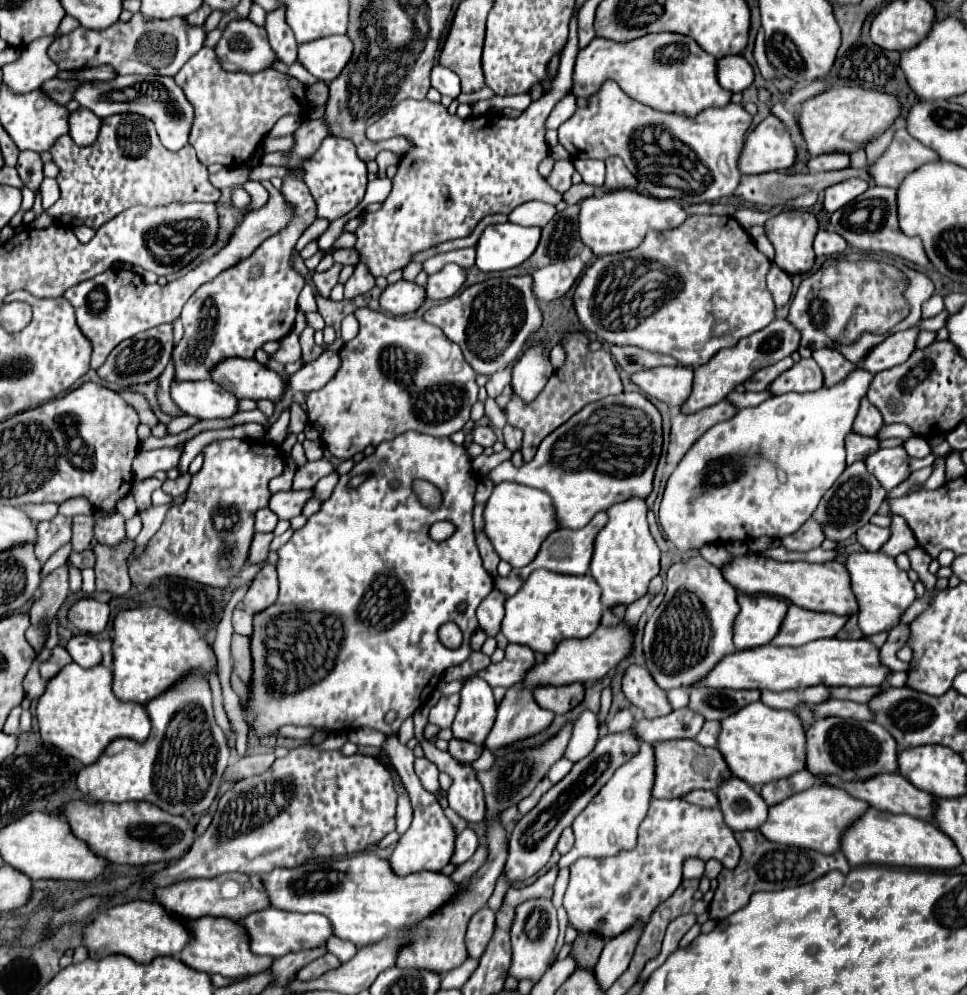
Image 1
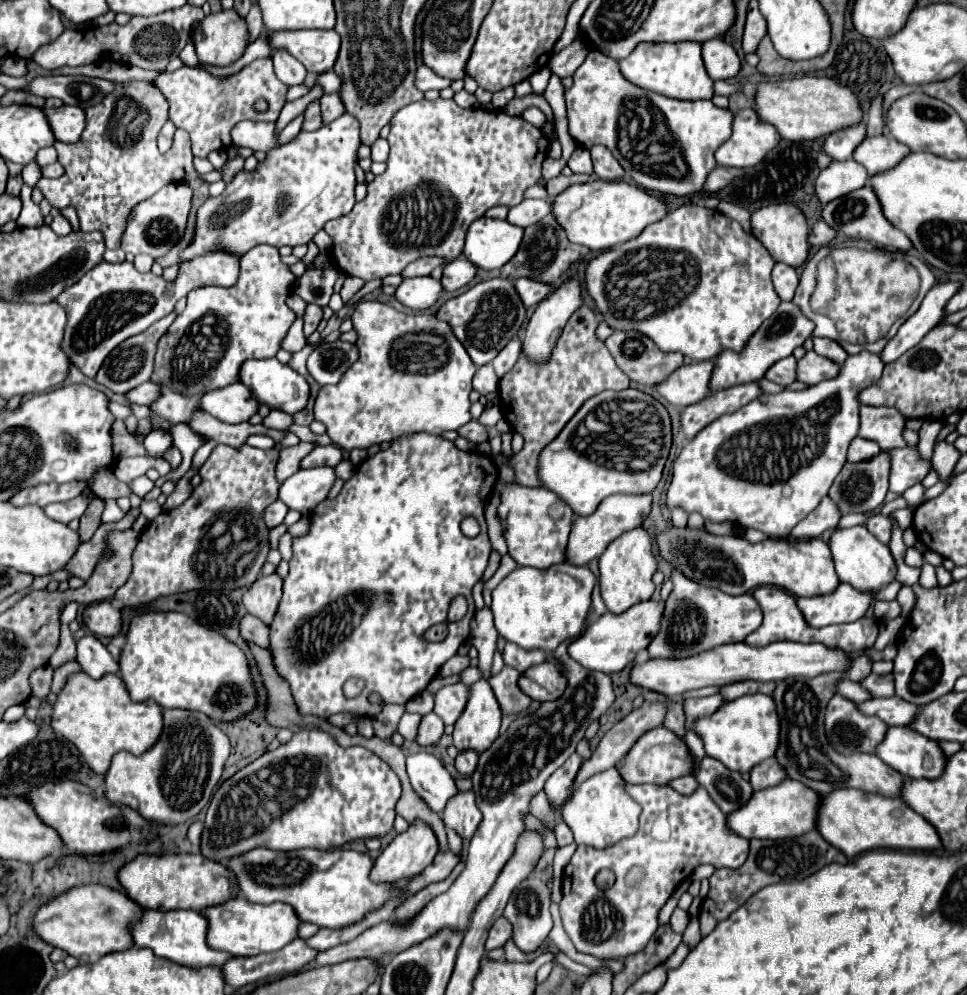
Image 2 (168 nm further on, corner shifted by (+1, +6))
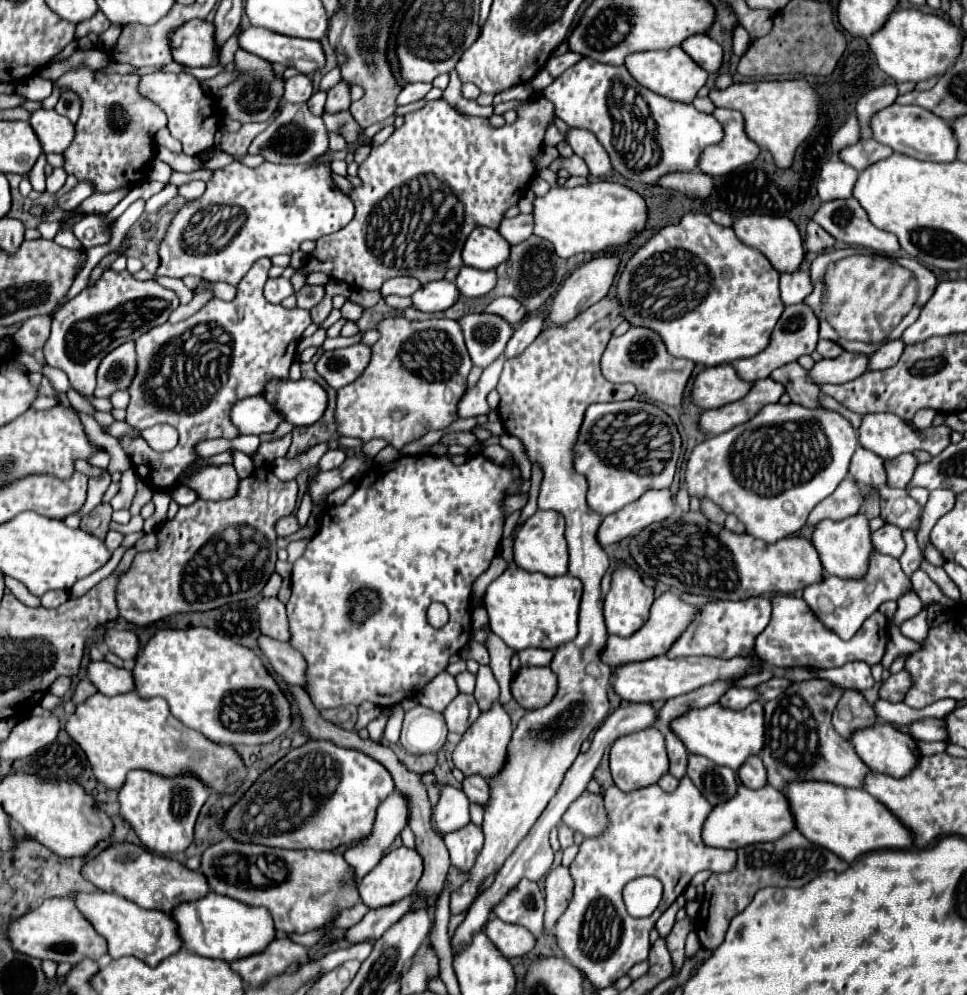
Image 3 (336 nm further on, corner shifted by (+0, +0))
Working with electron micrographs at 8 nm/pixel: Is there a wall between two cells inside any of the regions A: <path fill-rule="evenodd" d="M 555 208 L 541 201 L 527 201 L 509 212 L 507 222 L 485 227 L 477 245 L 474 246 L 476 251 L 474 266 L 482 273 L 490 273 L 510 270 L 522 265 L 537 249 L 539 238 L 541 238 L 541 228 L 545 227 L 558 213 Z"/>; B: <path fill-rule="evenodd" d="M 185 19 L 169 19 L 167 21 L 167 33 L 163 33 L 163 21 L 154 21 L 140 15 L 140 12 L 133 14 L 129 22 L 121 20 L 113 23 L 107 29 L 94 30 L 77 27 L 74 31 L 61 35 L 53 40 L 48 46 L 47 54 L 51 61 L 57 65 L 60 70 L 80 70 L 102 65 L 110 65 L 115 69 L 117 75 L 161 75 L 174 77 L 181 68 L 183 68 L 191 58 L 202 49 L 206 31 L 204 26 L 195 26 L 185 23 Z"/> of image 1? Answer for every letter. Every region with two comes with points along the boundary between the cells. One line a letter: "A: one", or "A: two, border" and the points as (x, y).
A: two, border (508, 221), (525, 226), (538, 226), (540, 228)
B: one

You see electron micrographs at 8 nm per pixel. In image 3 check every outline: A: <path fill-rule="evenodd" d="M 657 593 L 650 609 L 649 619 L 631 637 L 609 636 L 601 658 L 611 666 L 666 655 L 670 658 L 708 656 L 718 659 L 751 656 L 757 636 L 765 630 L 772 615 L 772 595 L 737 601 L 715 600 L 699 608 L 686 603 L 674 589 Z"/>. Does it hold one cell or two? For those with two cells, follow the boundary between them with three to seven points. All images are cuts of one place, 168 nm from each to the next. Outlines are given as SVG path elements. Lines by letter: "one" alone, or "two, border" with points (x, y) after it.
A: two, border (701, 608), (687, 628), (673, 642), (666, 654)

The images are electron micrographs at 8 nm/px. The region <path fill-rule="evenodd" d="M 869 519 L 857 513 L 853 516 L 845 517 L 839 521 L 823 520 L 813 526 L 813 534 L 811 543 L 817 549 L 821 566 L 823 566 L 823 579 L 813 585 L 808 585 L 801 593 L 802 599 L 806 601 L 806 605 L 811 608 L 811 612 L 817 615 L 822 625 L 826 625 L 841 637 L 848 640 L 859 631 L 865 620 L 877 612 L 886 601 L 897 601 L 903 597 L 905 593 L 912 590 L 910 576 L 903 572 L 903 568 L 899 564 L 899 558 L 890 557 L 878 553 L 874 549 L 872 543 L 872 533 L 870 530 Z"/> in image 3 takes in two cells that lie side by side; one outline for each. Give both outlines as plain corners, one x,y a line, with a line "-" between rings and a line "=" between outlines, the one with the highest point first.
857,513
839,521
823,520
813,526
811,543
817,549
824,574
842,578
858,579
865,575
869,565
869,556
874,548
869,519
=
872,548
867,572
863,577
853,579
824,574
821,581
808,585
801,596
822,625
837,633
841,639
848,640
859,631
872,613
878,611
882,603
897,601
911,590
910,576
903,572
899,558
882,555

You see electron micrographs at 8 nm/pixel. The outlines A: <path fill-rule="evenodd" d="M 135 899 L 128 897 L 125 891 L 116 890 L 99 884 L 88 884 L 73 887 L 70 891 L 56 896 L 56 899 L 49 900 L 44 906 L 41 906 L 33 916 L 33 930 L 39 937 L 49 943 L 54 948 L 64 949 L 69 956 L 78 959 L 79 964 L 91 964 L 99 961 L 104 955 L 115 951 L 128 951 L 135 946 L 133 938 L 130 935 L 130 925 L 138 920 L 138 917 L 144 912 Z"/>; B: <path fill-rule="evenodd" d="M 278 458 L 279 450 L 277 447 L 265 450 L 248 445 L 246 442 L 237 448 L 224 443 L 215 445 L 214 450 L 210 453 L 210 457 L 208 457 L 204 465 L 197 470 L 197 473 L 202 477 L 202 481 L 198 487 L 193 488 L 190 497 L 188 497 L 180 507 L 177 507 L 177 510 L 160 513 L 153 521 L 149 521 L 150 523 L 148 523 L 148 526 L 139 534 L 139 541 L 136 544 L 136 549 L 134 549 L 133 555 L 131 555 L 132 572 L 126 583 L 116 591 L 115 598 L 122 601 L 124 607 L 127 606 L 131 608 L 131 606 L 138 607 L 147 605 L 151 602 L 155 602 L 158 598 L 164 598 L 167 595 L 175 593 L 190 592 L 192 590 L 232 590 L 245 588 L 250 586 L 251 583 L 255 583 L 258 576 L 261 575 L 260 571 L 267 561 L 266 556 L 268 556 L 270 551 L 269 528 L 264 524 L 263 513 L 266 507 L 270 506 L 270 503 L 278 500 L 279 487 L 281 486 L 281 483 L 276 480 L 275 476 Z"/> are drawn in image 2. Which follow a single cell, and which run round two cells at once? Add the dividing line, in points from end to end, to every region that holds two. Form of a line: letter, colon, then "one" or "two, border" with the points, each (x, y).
A: one
B: one

